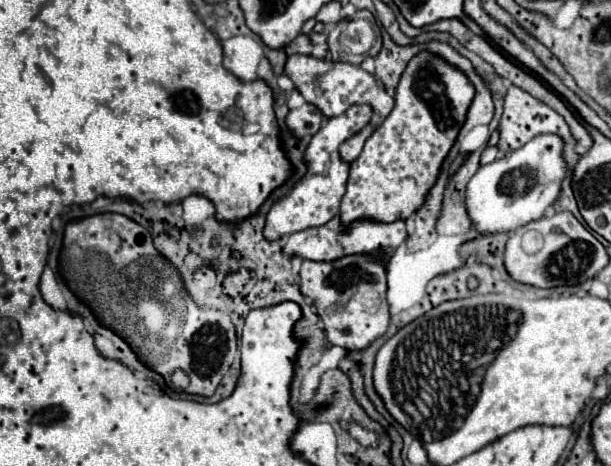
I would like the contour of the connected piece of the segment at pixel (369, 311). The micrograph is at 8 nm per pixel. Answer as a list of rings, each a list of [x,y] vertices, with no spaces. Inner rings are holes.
[[[346,255],[336,261],[304,261],[300,267],[300,289],[318,307],[318,315],[324,321],[326,337],[332,345],[342,345],[348,351],[366,349],[376,337],[384,335],[390,323],[390,309],[386,301],[386,265],[380,255]]]

